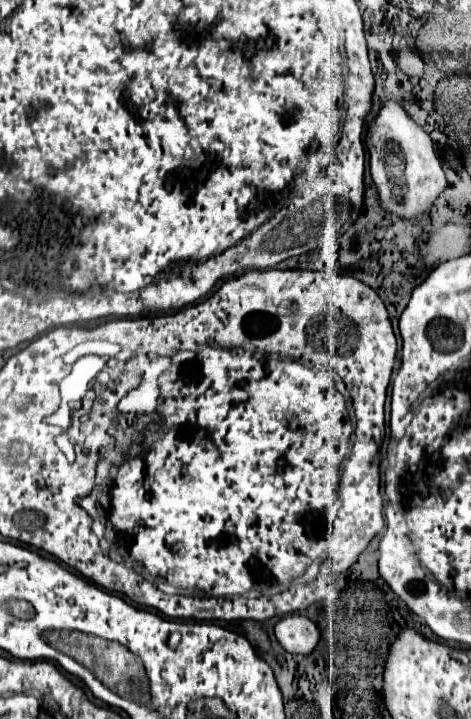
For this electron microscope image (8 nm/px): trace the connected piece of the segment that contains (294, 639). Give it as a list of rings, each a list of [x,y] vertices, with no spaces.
[[[291,614],[279,620],[275,626],[275,636],[291,654],[311,654],[319,642],[317,626],[301,614]]]

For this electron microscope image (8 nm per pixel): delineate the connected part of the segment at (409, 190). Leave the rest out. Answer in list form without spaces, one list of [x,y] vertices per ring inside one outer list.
[[[385,102],[381,114],[369,126],[365,144],[371,154],[371,176],[385,214],[399,220],[415,220],[433,208],[437,196],[447,188],[445,172],[435,154],[433,140],[407,116],[399,102]]]

